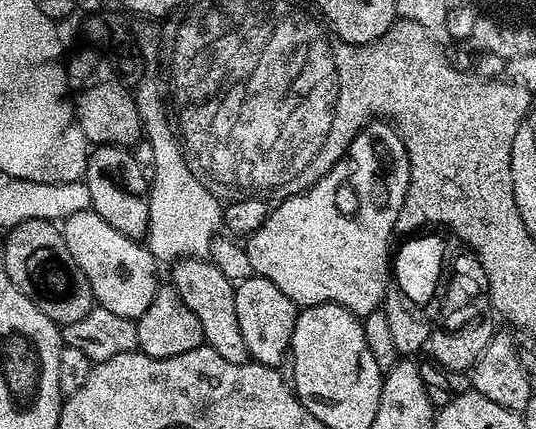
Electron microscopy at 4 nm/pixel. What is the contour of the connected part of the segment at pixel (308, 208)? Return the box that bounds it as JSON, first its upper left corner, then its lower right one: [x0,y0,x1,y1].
[245,122,410,318]

